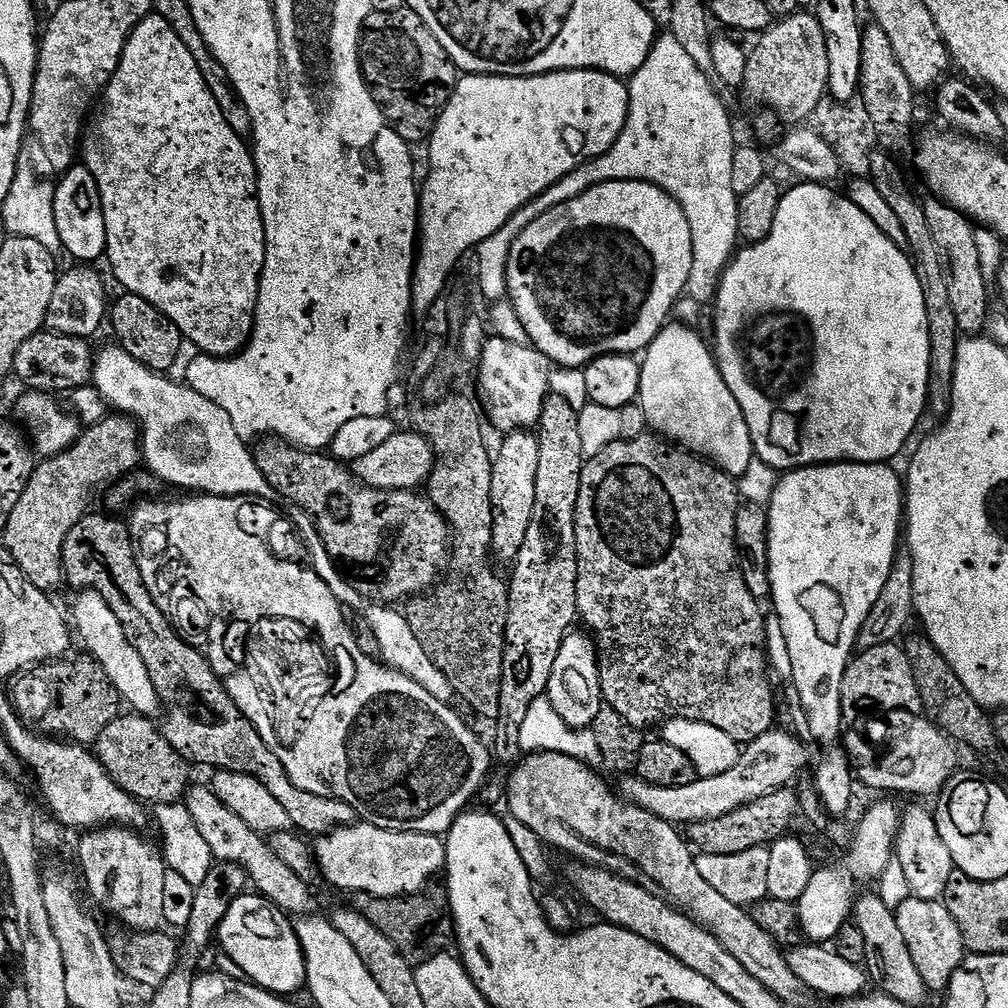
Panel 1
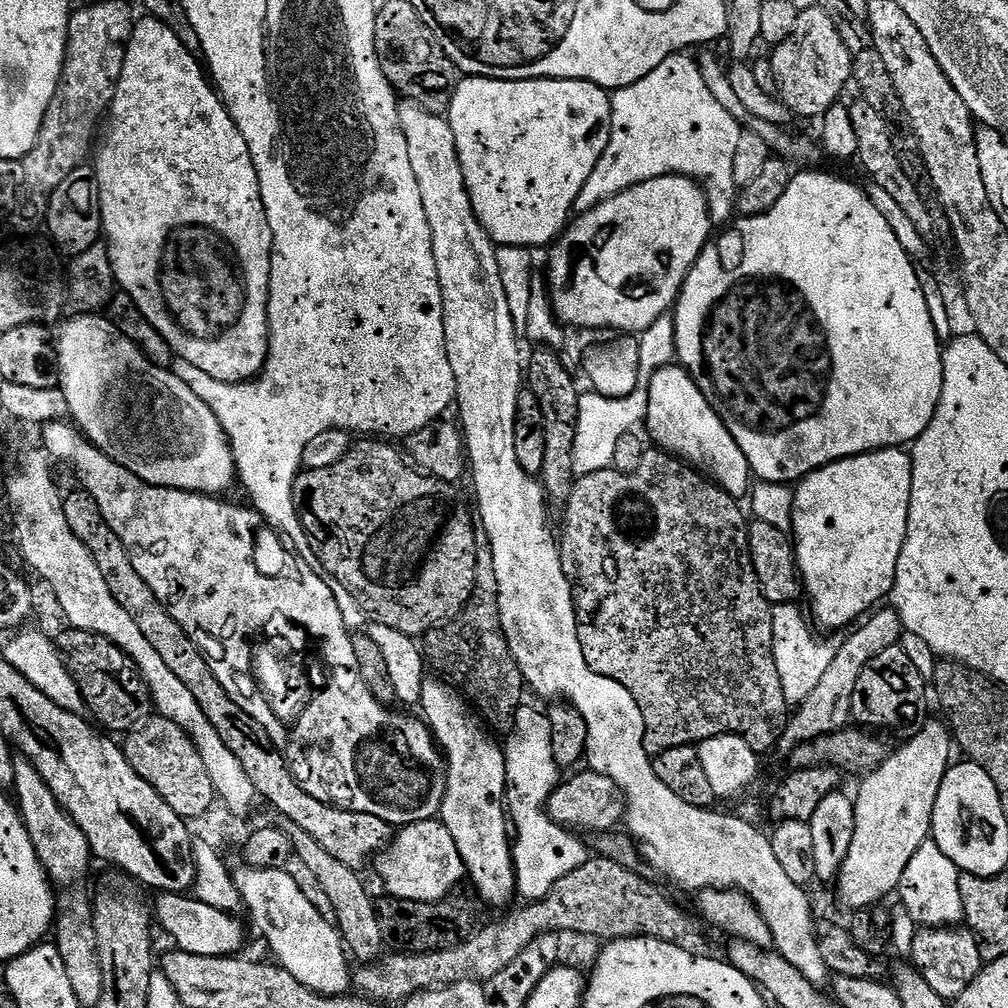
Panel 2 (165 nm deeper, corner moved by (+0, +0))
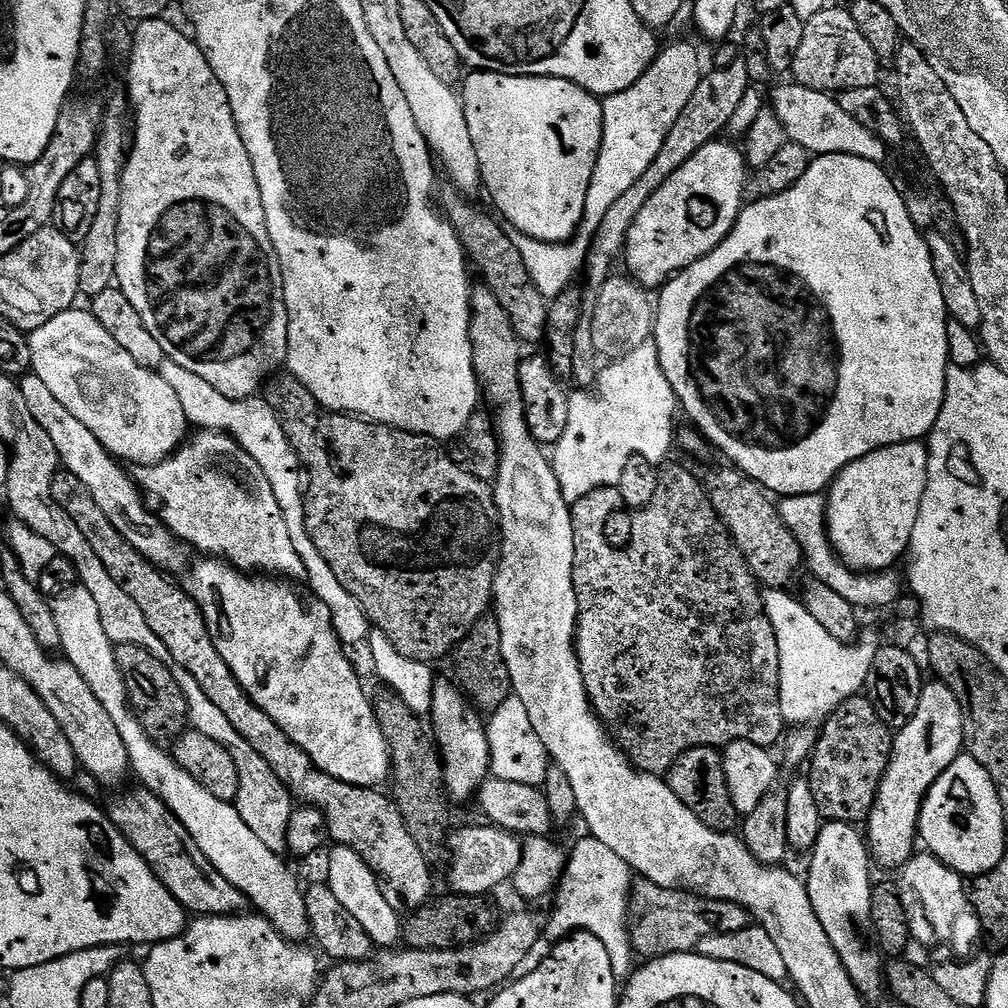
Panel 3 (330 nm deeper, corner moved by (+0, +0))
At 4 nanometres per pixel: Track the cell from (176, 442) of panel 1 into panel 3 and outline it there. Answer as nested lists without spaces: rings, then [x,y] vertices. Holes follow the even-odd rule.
[[[73,306],[68,311],[50,318],[46,326],[38,326],[28,336],[28,345],[32,355],[32,372],[102,442],[102,446],[111,456],[125,465],[147,466],[161,464],[167,456],[173,456],[176,449],[185,443],[190,436],[190,425],[186,418],[186,410],[182,410],[182,402],[178,402],[178,394],[174,394],[166,378],[159,371],[134,362],[132,355],[122,350],[114,338],[94,318],[91,311]]]

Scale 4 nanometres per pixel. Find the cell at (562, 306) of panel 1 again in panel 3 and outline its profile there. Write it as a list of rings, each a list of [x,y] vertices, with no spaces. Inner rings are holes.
[[[717,138],[702,146],[686,166],[662,182],[646,206],[642,206],[638,218],[634,218],[622,256],[625,261],[628,259],[627,275],[641,288],[663,288],[677,272],[713,252],[736,224],[745,203],[744,179],[749,179],[750,169],[743,151],[722,141]]]

